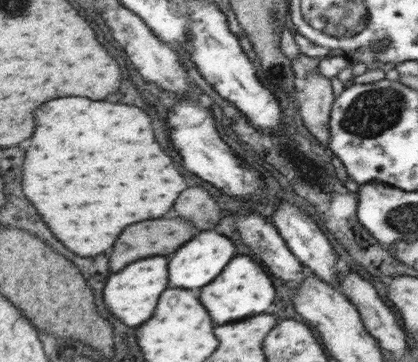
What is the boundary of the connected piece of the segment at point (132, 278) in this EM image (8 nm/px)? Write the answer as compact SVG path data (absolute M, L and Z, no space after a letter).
M155 256L145 258L141 262L135 262L133 266L127 266L127 270L121 270L115 274L105 290L107 304L111 306L113 314L117 314L123 322L131 326L141 326L149 322L161 302L163 292L171 286L171 270L169 270L169 258L167 256Z

